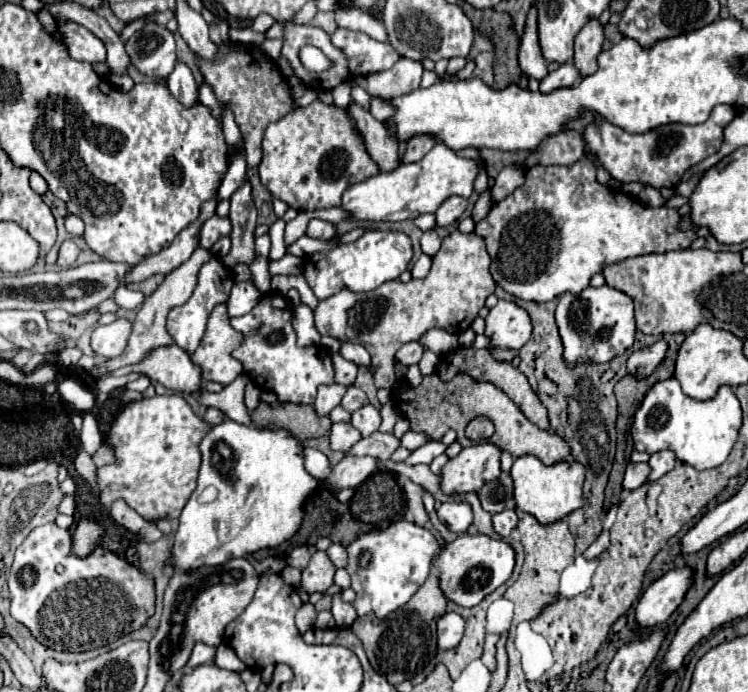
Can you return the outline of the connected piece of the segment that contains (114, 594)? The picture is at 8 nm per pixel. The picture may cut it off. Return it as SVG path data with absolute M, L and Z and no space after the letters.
M55 523L33 529L17 547L9 573L9 593L11 617L25 625L41 645L55 651L89 651L105 647L129 631L145 625L155 609L153 579L145 577L139 567L129 565L123 555L119 557L117 553L111 553L103 547L97 547L85 559L75 557L71 553L71 533L67 529L59 529Z

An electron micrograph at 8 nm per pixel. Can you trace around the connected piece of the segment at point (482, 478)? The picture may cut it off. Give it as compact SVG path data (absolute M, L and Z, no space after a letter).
M489 441L463 447L461 453L451 457L439 473L439 485L443 485L443 493L477 493L487 481L499 477L499 455L501 449Z

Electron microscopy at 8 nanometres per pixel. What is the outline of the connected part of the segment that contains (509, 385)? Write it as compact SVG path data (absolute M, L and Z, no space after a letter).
M457 347L455 351L449 351L441 357L441 363L437 367L437 375L443 379L443 381L449 381L455 373L469 373L475 381L491 381L493 385L497 385L501 391L507 393L507 397L523 411L523 415L535 423L539 429L549 429L549 419L547 419L547 409L541 405L539 397L535 395L535 391L531 389L527 377L517 369L513 367L511 363L507 361L495 361L489 353L489 349L473 349L473 347Z

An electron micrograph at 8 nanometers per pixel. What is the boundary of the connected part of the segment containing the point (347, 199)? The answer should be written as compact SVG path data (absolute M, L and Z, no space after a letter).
M437 141L435 147L421 161L401 163L395 173L379 173L351 185L343 193L341 207L347 209L355 219L365 221L415 219L421 213L435 213L437 207L451 195L469 197L473 193L473 181L477 179L481 167L485 169L483 159L459 157L453 149L447 149L447 145Z

